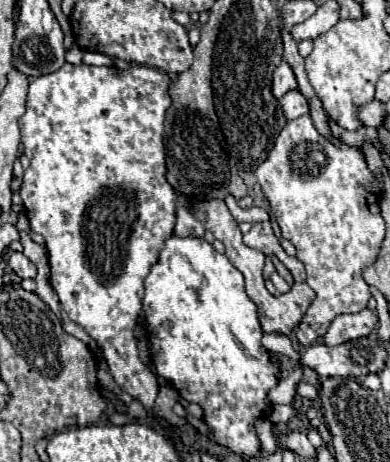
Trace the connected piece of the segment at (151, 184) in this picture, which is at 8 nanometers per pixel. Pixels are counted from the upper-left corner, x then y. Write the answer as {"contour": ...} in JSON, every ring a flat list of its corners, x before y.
{"contour":[[64,63,60,71,54,71,50,75,40,75,30,81,28,89,28,103,26,103,26,113,20,117,20,131,22,131,22,145,24,145,24,155,30,159,30,167,24,171,24,179,20,185,20,197,26,209,26,217,30,221,30,229,38,235,44,237,46,249,48,249,48,259,50,259,50,283,54,291,60,297,60,305,66,311,66,315,84,327,84,331,98,343,102,349,102,355,108,363,108,369,114,377,114,381,122,387,122,391,130,393,134,399,138,399,148,411,154,407,154,399,158,395,158,381,156,375,140,361,138,349,136,349,136,337,134,337,134,327,136,319,142,309,142,295,144,295,144,277,156,263,160,255,160,247,164,247,164,239,168,235,174,235,174,223,176,223,176,193,166,181,166,153,164,153,164,117,166,111,172,103,172,97,168,95,172,79,168,73,146,67,146,65,130,65,128,69,116,69,112,67,92,67,92,65,72,65]]}

